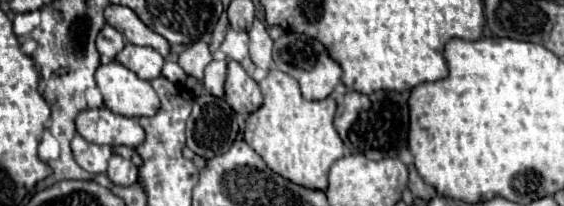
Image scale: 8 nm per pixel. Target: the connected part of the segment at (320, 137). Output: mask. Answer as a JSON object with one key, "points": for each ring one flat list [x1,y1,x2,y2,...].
{"points":[[277,69,259,83,263,91,263,105,247,117,245,141,265,159,271,171,307,189,327,189,329,167,343,157,343,141,333,127,333,115,337,103,333,97,323,101,307,101,301,97,299,83]]}

